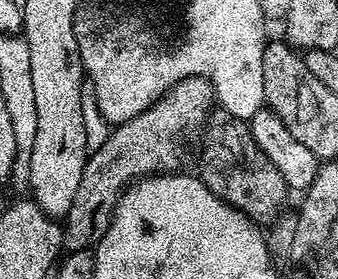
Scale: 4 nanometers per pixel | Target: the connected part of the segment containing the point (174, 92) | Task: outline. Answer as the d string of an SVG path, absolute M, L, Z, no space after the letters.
M186 77L175 83L157 103L150 105L150 109L138 113L138 117L130 121L115 124L109 130L105 143L89 154L82 169L78 193L74 193L74 205L70 205L63 220L64 245L68 251L95 248L106 229L110 229L112 214L124 190L137 179L145 175L176 173L183 168L180 166L188 151L187 139L207 124L213 110L212 103L212 83L202 77Z

